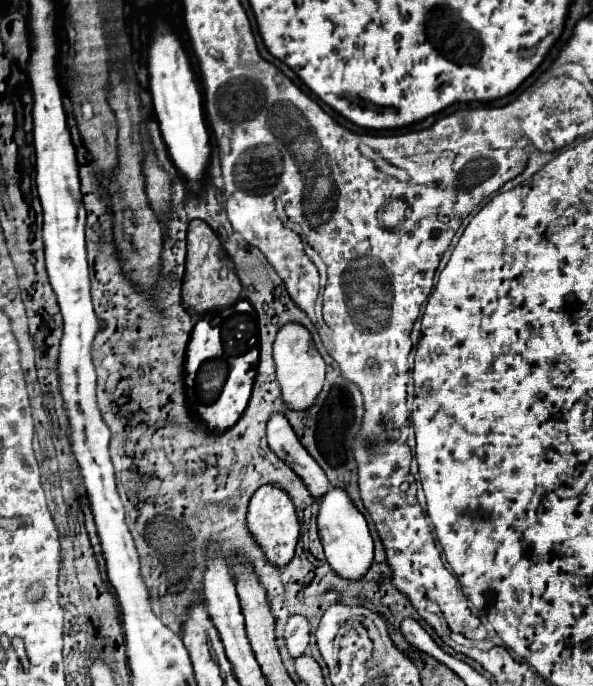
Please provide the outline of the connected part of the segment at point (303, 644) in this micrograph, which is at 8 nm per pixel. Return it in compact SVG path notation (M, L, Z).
M293 615L289 617L287 625L285 625L285 647L289 651L289 657L291 659L297 659L301 657L303 653L307 653L307 647L309 647L309 621L301 615Z

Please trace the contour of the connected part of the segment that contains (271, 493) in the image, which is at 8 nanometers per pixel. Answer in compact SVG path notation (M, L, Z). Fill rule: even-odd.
M275 485L259 487L249 503L247 527L249 527L249 533L253 535L253 539L257 541L257 545L263 547L263 553L273 567L281 569L293 559L295 545L299 541L299 521L295 515L295 507L285 491L281 491Z

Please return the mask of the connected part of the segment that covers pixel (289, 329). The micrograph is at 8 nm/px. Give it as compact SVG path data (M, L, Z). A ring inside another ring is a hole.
M287 323L285 327L281 327L275 339L273 359L275 359L277 381L281 387L281 397L285 399L287 407L293 411L309 409L315 403L317 395L321 393L323 381L325 381L325 361L315 349L309 331L299 323Z

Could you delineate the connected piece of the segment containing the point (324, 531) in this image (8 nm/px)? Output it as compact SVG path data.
M331 487L319 503L319 537L323 543L323 551L331 569L343 579L357 581L363 579L373 563L373 539L369 535L369 527L365 517L355 509L347 491Z

